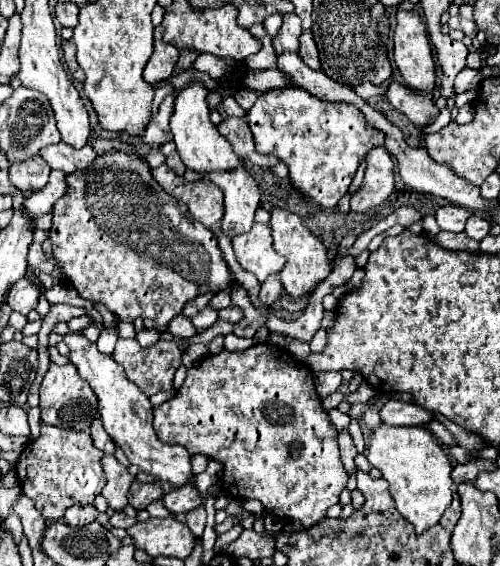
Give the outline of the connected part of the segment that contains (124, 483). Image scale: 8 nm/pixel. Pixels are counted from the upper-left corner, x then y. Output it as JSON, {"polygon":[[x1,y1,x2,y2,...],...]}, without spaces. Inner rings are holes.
{"polygon":[[114,454,102,456,102,468,104,468,106,480,108,480,102,490,102,496,108,500,112,510,120,512,128,504,126,494,130,490,130,484,134,482,134,476,114,458]]}

